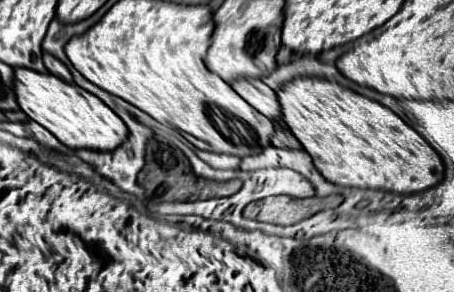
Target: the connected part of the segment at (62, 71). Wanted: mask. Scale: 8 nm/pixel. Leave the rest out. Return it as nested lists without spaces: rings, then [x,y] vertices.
[[[44,53],[44,65],[46,65],[46,69],[52,73],[52,75],[56,75],[56,77],[60,77],[62,81],[66,81],[66,83],[72,83],[72,75],[70,75],[70,71],[68,71],[68,67],[62,63],[62,61],[58,61],[54,55],[50,55],[50,53]]]

